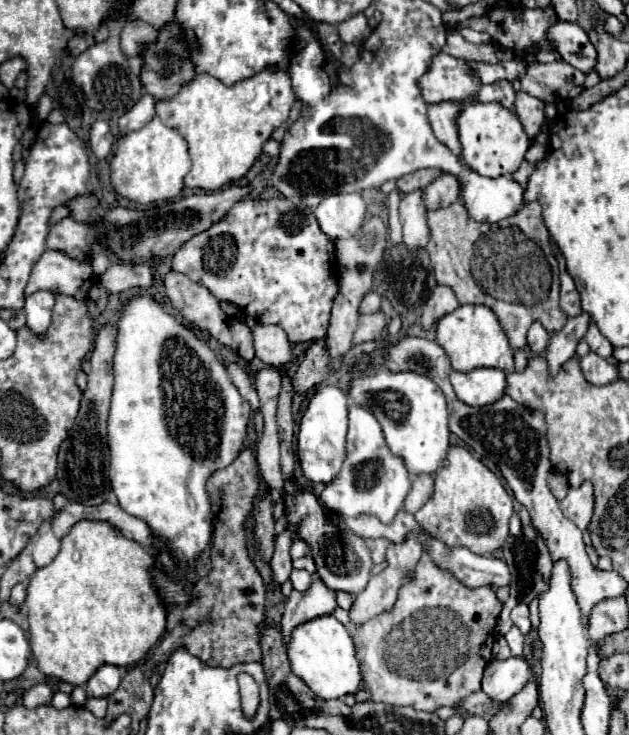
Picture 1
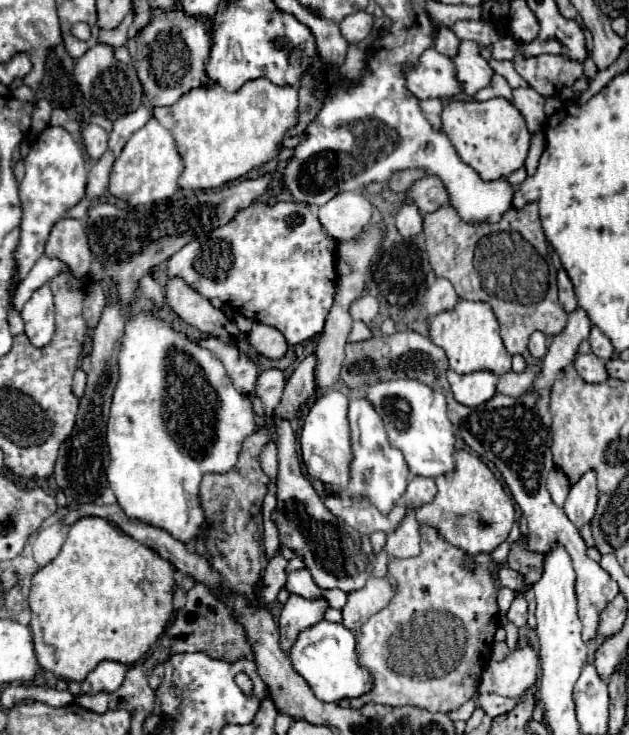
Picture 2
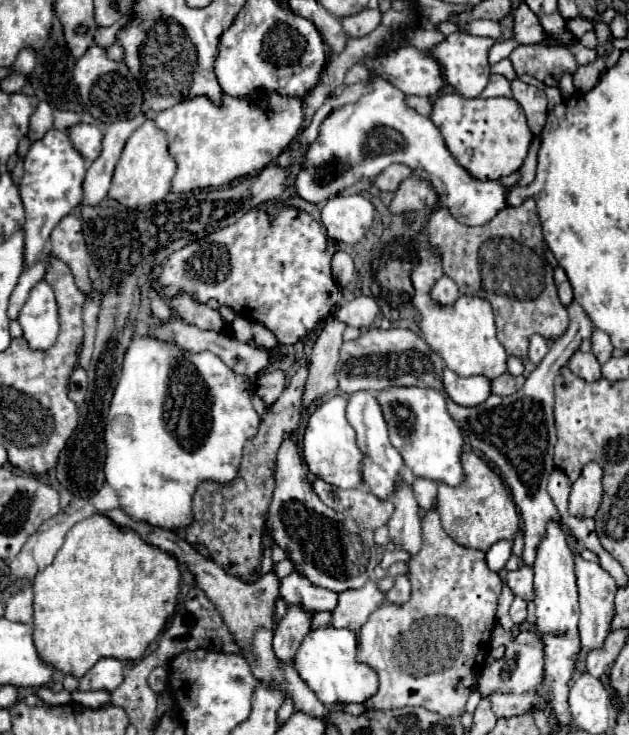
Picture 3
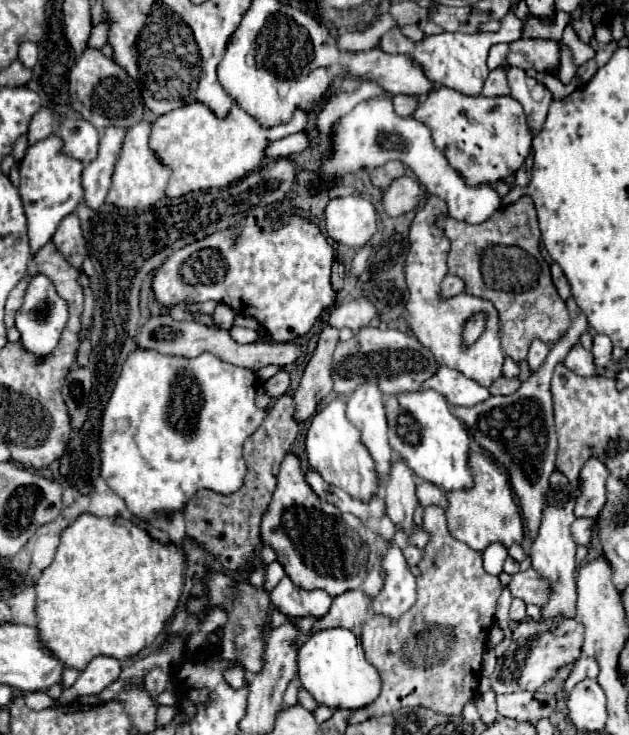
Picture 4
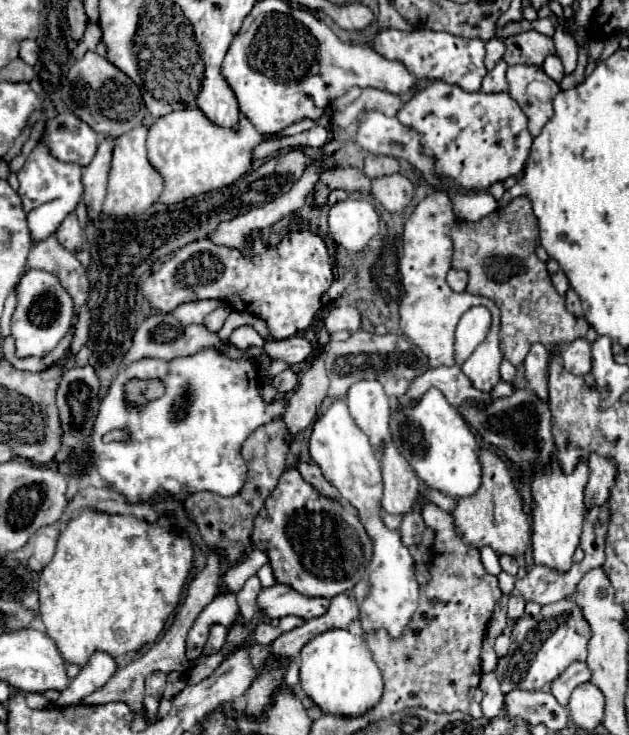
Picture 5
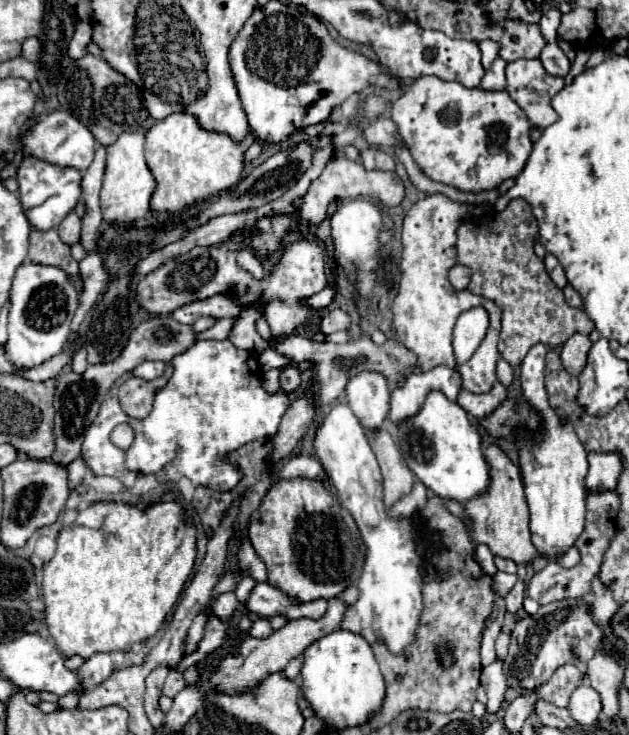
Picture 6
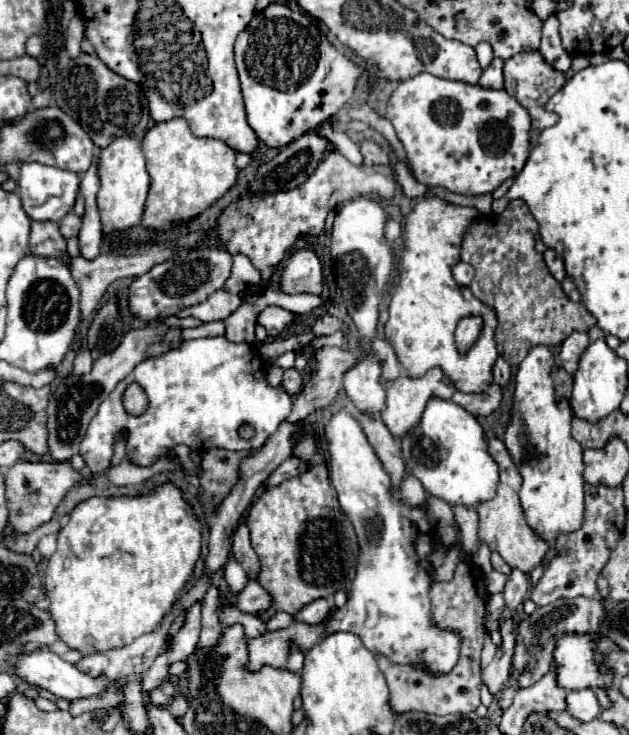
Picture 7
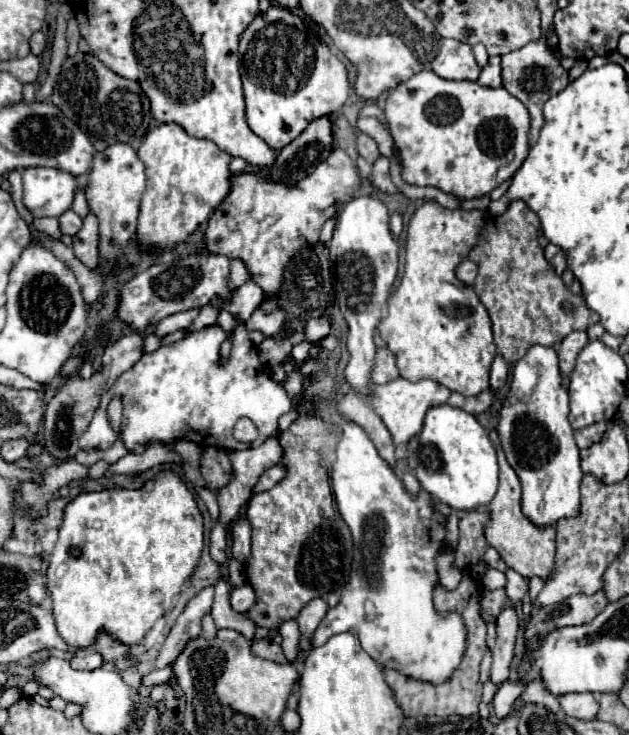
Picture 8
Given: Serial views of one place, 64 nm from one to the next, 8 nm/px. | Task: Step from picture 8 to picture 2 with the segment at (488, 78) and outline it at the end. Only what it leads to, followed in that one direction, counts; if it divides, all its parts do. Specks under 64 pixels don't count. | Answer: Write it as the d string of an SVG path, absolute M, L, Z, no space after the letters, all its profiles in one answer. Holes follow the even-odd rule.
M494 74L492 76L492 82L486 88L482 88L474 98L476 100L490 100L490 98L496 98L496 96L506 98L506 100L512 100L512 88L508 86L506 78L504 76L498 76L498 74Z

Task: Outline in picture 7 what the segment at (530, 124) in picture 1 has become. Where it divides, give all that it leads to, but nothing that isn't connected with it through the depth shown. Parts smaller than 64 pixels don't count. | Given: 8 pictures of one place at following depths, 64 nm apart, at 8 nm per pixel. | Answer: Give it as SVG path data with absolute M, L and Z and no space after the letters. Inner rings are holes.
M524 50L524 54L516 54L508 60L504 60L504 90L514 96L528 112L532 118L532 130L530 130L530 144L534 146L540 132L548 126L554 126L558 122L556 114L546 112L544 104L566 84L566 76L564 72L556 70L554 66L550 66L544 56L540 54L540 50Z

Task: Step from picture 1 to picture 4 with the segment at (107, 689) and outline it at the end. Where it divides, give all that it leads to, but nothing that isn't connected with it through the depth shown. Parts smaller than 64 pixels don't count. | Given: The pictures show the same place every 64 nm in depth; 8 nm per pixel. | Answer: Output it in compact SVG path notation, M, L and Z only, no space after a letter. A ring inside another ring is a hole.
M112 656L92 658L90 664L86 666L86 670L80 672L78 680L70 688L64 688L58 702L68 704L68 702L74 702L88 694L100 694L108 684L112 684L120 676L120 670L122 670L120 662Z

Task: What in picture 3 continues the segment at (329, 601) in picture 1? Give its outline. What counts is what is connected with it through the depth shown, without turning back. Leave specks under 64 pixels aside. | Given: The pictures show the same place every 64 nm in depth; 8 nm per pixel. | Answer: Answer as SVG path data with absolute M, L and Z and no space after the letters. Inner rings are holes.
M290 606L286 616L278 622L274 630L272 648L276 654L276 660L282 664L290 664L296 656L296 650L300 648L300 642L310 632L310 614L306 614L300 606Z

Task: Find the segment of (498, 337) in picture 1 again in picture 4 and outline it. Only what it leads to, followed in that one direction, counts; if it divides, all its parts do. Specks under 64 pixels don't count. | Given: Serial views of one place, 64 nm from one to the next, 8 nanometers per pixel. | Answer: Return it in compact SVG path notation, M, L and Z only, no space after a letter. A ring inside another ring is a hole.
M428 196L426 204L416 212L410 232L408 232L408 252L406 252L406 262L404 262L404 274L406 274L406 284L408 284L408 302L406 302L406 322L412 334L418 338L422 346L426 346L432 356L436 358L438 364L444 364L448 368L454 368L462 372L466 378L480 382L480 386L488 388L496 378L502 374L502 362L504 362L504 352L500 350L500 320L498 320L498 310L492 306L492 302L478 298L478 296L468 296L468 294L458 294L454 298L442 298L440 296L440 282L448 272L448 250L450 242L444 236L444 230L438 226L438 218L448 216L448 206L442 198ZM474 312L486 312L488 314L488 324L484 336L470 346L468 350L462 350L462 324L466 318Z

